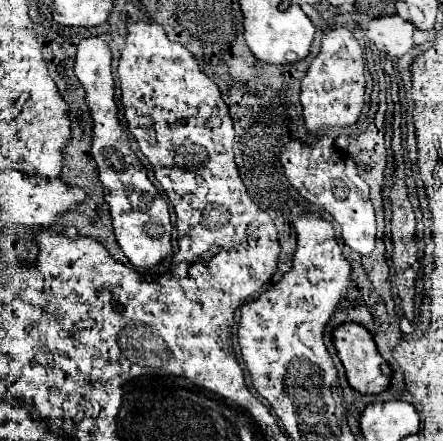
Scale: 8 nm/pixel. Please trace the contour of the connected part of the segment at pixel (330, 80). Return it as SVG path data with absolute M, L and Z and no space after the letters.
M339 27L323 35L321 51L313 59L311 67L307 69L301 81L303 117L305 117L305 127L311 135L319 133L321 129L349 127L359 119L365 95L363 65L365 65L363 49L347 27Z

